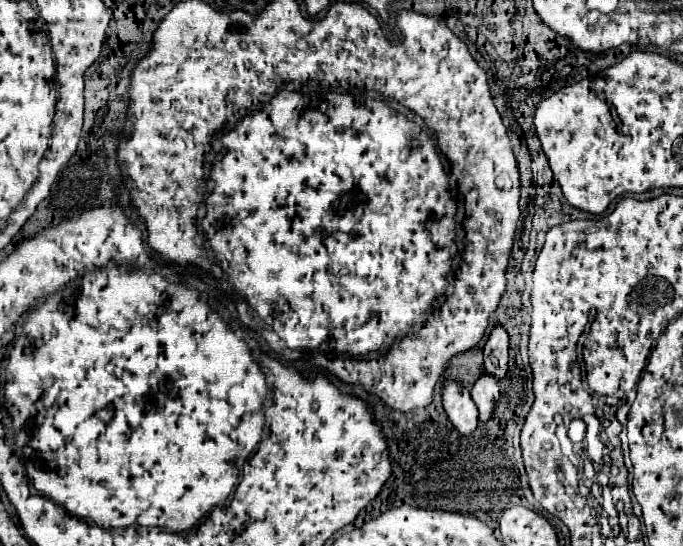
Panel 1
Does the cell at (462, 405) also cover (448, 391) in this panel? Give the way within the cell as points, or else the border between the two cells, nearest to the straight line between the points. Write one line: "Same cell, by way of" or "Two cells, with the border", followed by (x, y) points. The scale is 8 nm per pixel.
Same cell, by way of (454, 397)

